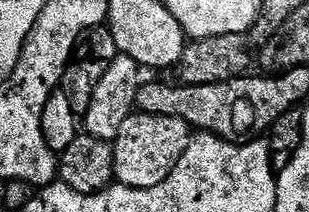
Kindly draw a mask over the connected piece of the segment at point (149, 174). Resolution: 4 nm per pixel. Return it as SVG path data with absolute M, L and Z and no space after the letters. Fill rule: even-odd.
M134 111L122 123L112 150L114 151L115 180L128 189L158 187L174 171L178 159L194 136L193 130L180 117L150 115Z

